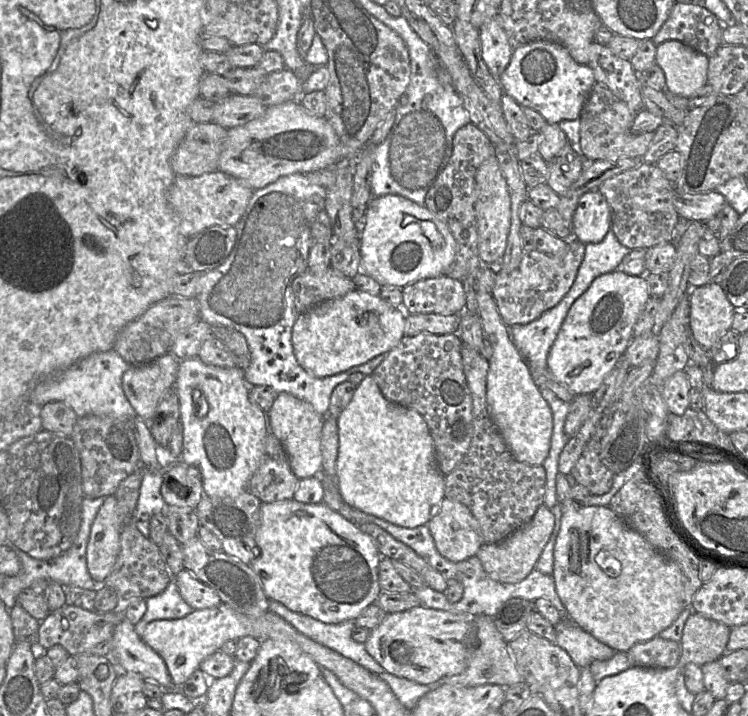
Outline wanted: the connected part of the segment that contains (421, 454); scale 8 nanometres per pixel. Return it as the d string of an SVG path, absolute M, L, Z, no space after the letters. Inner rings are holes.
M366 375L338 416L337 429L336 485L341 499L354 509L397 526L416 528L427 524L445 498L445 476L438 467L434 442L422 415L389 401L372 375Z

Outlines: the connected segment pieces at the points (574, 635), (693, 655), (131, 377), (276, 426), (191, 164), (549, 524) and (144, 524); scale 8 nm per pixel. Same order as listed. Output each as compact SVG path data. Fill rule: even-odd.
M569 618L555 626L556 644L564 649L579 667L589 667L595 660L608 660L616 651L600 642Z
M697 612L692 613L685 622L683 635L679 642L682 648L677 664L679 673L683 673L683 668L689 663L695 663L701 667L705 663L718 660L722 657L727 652L729 634L730 627Z
M170 353L142 365L130 366L122 376L122 388L130 405L145 422L154 416L166 390L175 386L179 361Z
M281 392L267 412L267 421L268 431L282 444L293 474L299 480L319 475L322 469L321 433L324 416L317 413L308 402Z
M213 122L194 123L171 158L175 175L200 176L219 171L218 160L227 131Z
M543 504L527 524L499 543L483 544L476 555L491 579L501 583L520 582L535 569L537 561L553 532L554 525L554 514Z
M144 468L139 497L131 522L146 537L149 537L150 534L151 517L158 513L163 513L164 515L166 513L167 504L161 494L162 483L163 471L160 468Z

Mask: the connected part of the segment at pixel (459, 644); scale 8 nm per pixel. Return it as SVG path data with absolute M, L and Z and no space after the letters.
M423 605L402 612L387 613L381 624L371 630L364 644L386 672L419 684L434 685L442 678L458 675L467 668L466 639L474 616Z

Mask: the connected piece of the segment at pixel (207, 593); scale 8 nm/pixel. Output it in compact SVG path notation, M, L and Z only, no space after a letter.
M181 570L175 578L182 598L194 610L213 608L222 603L214 589L201 582L188 570Z

